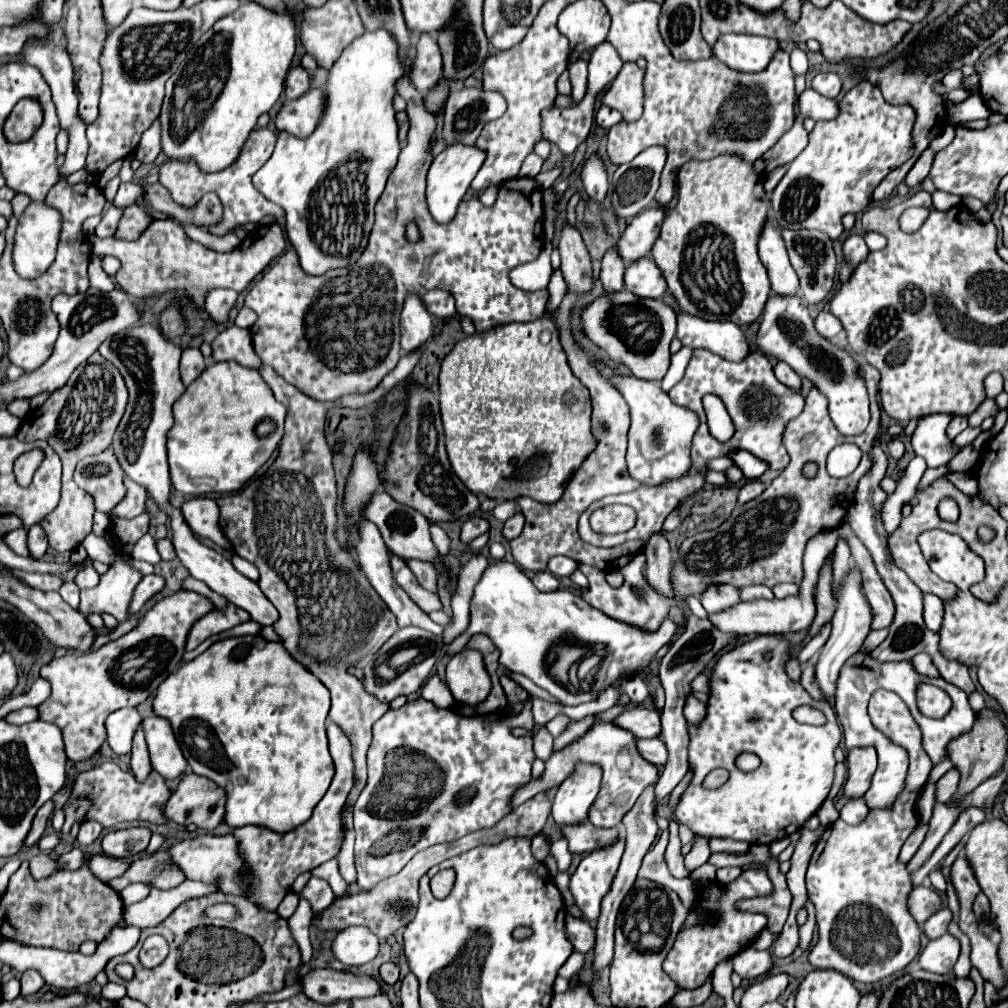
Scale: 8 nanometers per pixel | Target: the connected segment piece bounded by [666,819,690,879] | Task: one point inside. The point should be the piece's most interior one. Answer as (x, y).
(674, 859)

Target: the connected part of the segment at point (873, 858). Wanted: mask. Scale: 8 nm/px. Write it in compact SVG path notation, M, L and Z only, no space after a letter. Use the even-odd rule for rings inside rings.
M878 690L870 700L868 712L872 724L910 754L904 792L900 792L892 808L870 810L862 824L848 826L842 820L830 824L816 844L806 872L806 886L808 898L816 906L816 924L822 934L822 968L874 986L900 974L920 952L920 926L906 906L912 880L906 864L898 862L898 854L918 826L916 798L928 780L932 760L922 750L920 728L900 696Z

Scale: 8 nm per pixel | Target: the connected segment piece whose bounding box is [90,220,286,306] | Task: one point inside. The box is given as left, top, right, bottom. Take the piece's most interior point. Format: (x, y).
(163, 258)

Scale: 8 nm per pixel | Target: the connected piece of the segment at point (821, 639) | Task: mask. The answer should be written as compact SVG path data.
M826 624L826 628L822 628L808 644L806 644L806 648L800 652L800 656L798 656L798 660L802 662L802 664L806 664L812 656L816 656L818 654L818 650L826 644L826 640L828 640L828 636L830 636L830 624Z

